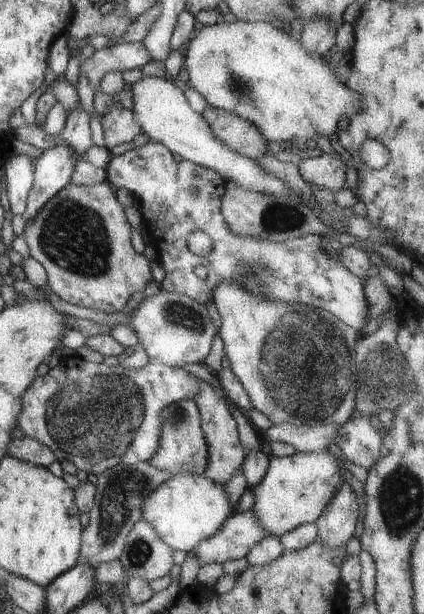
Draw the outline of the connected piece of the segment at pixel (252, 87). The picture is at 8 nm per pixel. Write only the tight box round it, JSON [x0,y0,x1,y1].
[183,20,361,149]

